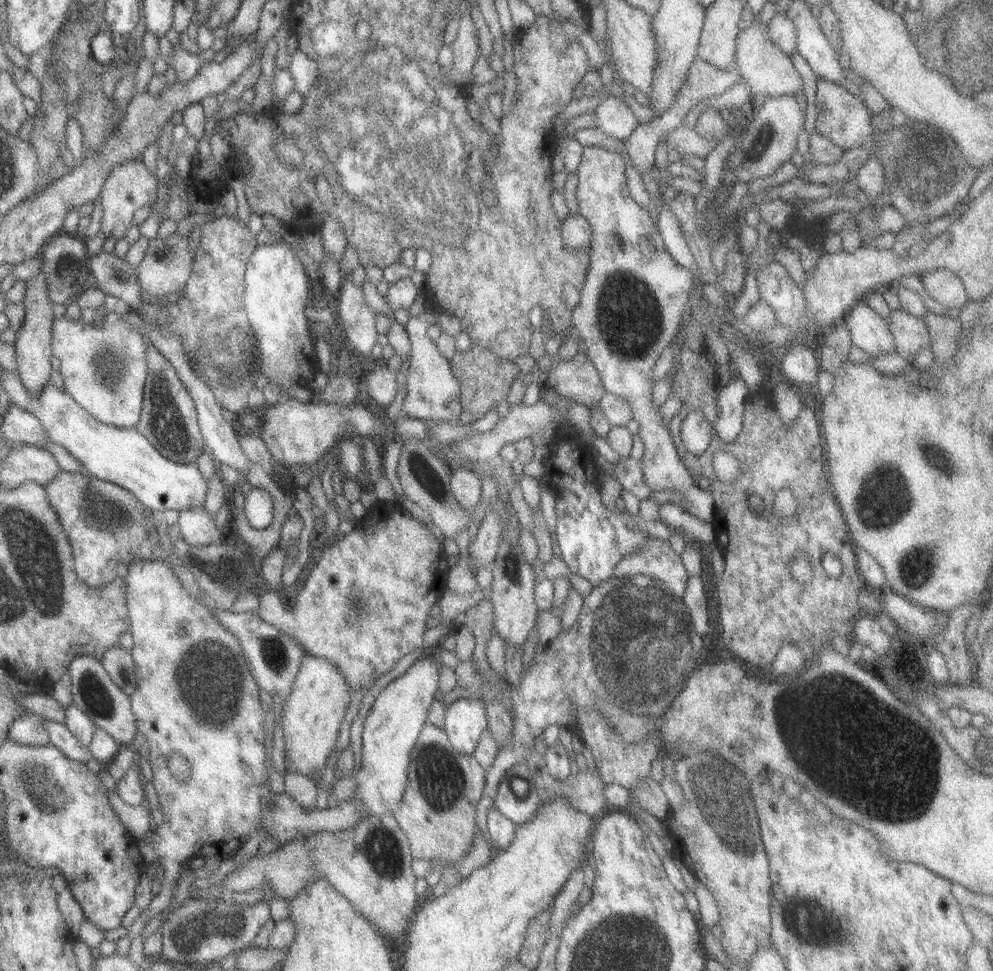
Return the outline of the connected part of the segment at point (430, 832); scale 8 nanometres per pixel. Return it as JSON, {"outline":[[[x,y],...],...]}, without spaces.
{"outline":[[[426,721],[410,749],[407,786],[392,817],[403,831],[413,859],[437,859],[451,866],[467,852],[476,832],[476,804],[481,798],[484,772],[471,755],[455,752],[446,734]]]}

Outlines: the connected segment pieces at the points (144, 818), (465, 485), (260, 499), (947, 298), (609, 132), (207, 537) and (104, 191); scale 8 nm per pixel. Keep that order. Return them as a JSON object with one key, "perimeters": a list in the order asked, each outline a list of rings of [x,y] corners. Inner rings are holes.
{"perimeters":[[[[108,791],[107,798],[111,812],[119,819],[122,827],[137,840],[149,834],[149,812],[140,805],[125,804],[113,791]]],[[[462,467],[448,469],[450,489],[456,501],[463,508],[474,508],[479,502],[480,479]]],[[[252,487],[244,494],[243,509],[247,525],[253,530],[263,530],[272,521],[271,497],[264,489]]],[[[939,268],[919,276],[925,294],[935,302],[942,304],[948,311],[955,313],[968,300],[962,282],[956,274]]],[[[600,89],[594,93],[598,102],[593,110],[596,122],[594,129],[604,136],[624,141],[640,122],[621,97],[600,98],[599,93]]],[[[203,505],[178,512],[179,538],[189,546],[201,547],[220,542],[224,534],[217,531],[214,518],[209,516]]],[[[140,159],[113,165],[111,172],[102,184],[101,192],[95,199],[95,203],[102,212],[100,231],[105,238],[107,236],[113,236],[116,240],[123,238],[124,233],[132,224],[133,213],[143,206],[155,203],[156,184],[155,174],[150,173]]]]}

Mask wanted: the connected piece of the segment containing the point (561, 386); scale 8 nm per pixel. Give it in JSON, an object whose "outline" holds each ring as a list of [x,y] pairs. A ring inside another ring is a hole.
{"outline":[[[582,349],[569,360],[558,360],[554,368],[542,370],[543,384],[551,388],[556,397],[562,396],[572,404],[592,408],[604,396],[597,371]]]}

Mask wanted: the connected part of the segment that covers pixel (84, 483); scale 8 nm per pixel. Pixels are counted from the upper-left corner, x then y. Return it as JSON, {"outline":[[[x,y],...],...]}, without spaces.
{"outline":[[[59,471],[43,489],[71,544],[74,573],[88,587],[101,588],[117,577],[124,578],[131,561],[158,560],[161,547],[156,532],[150,530],[157,516],[142,508],[130,492],[78,471]]]}

